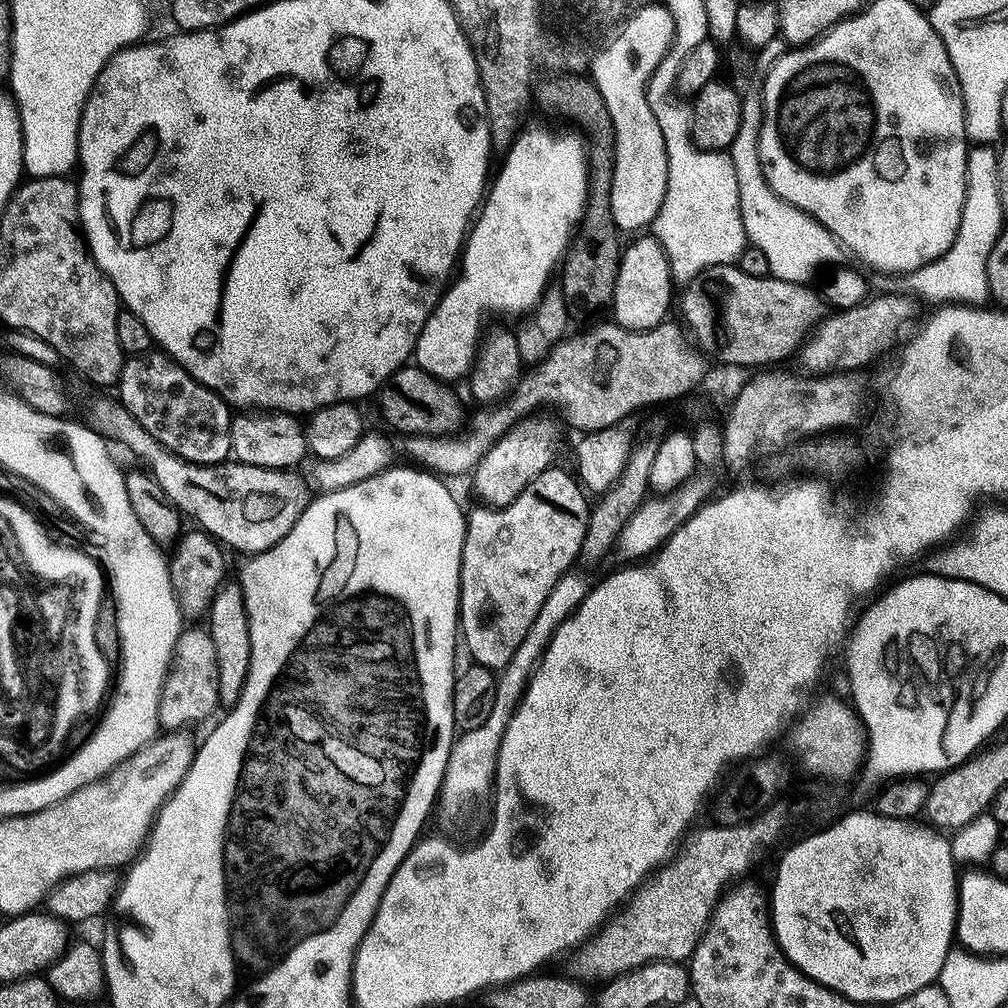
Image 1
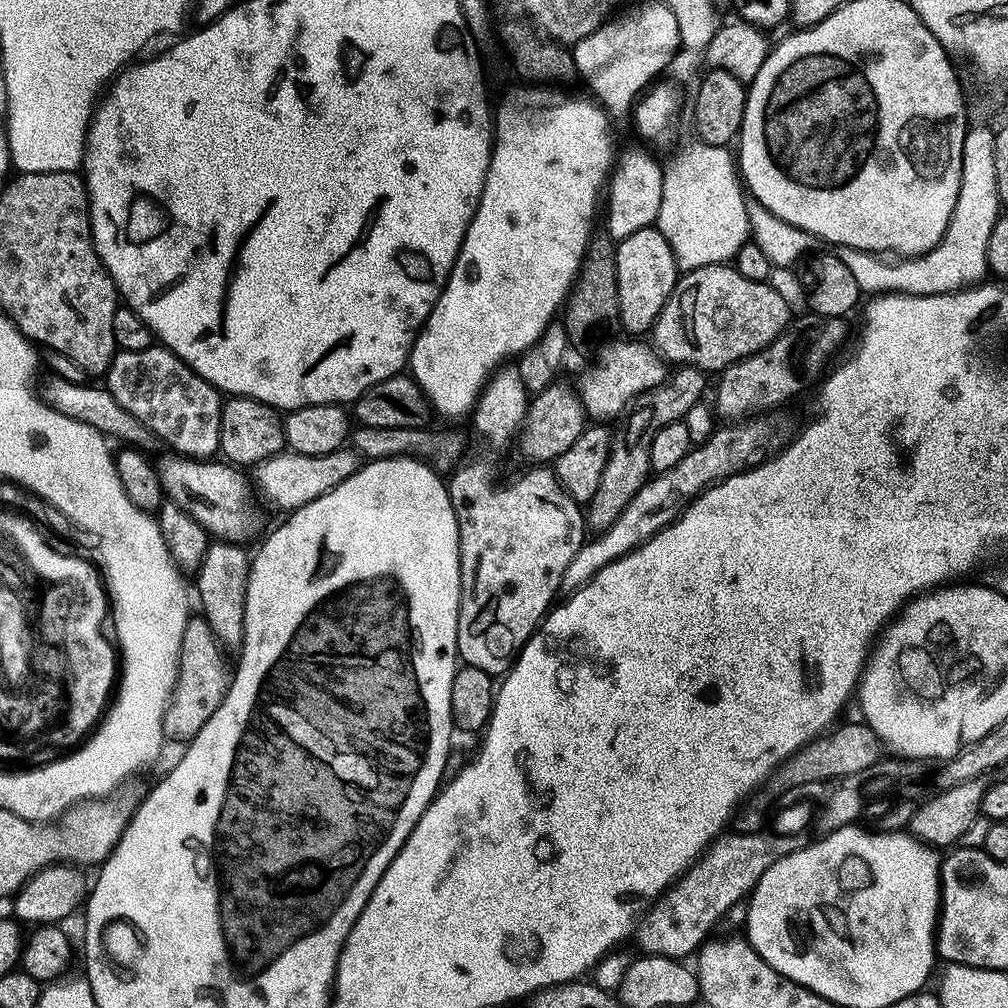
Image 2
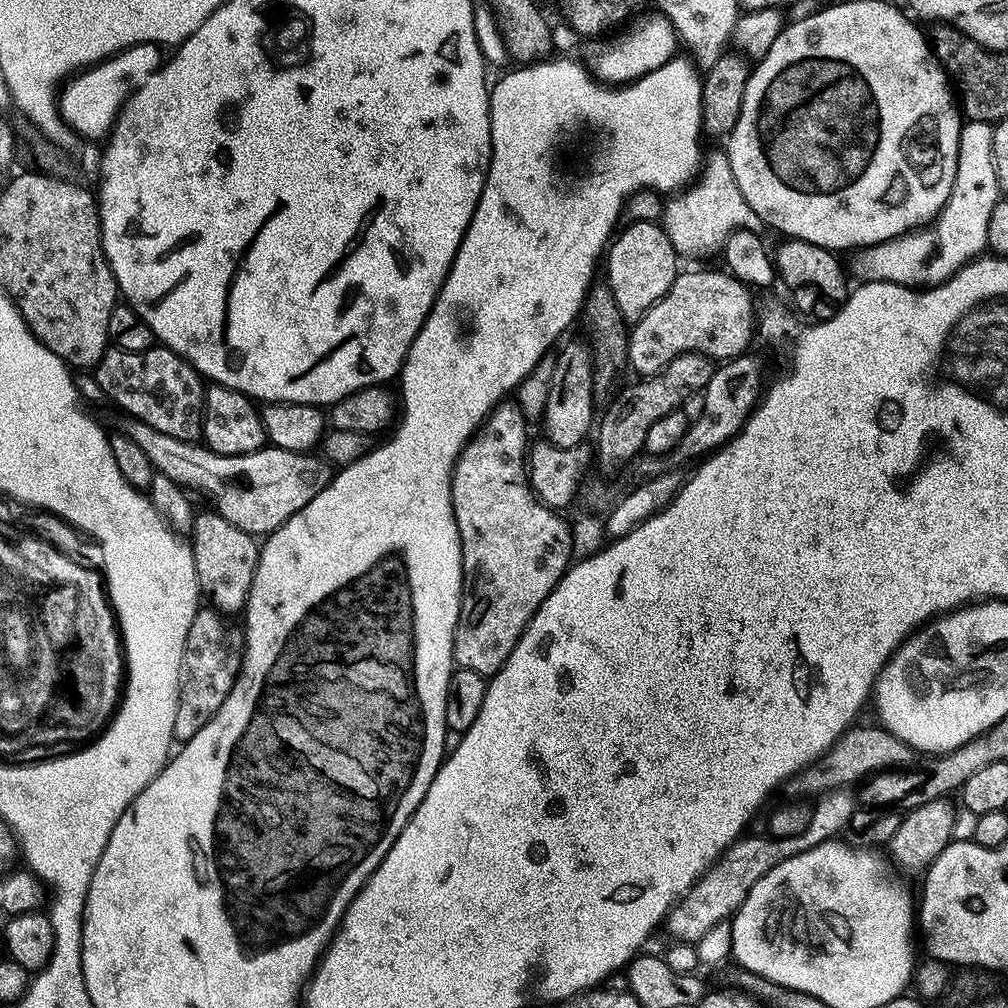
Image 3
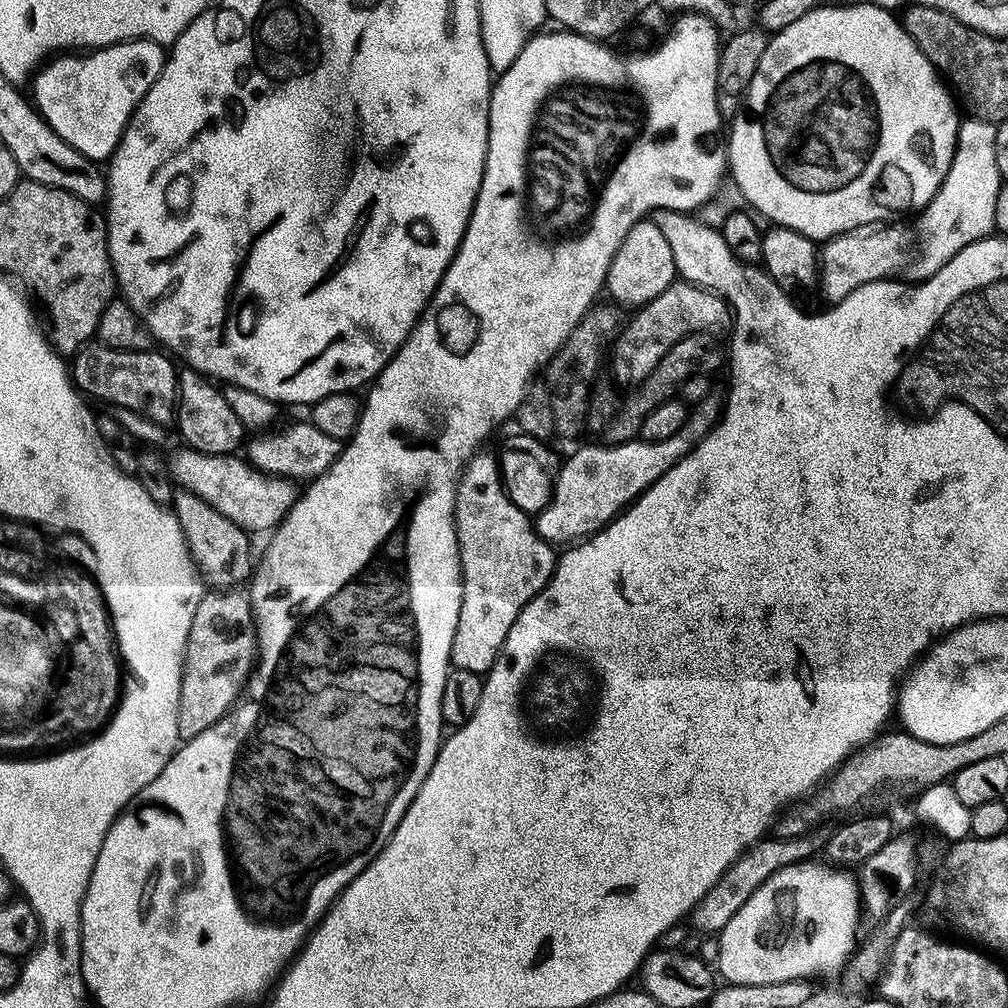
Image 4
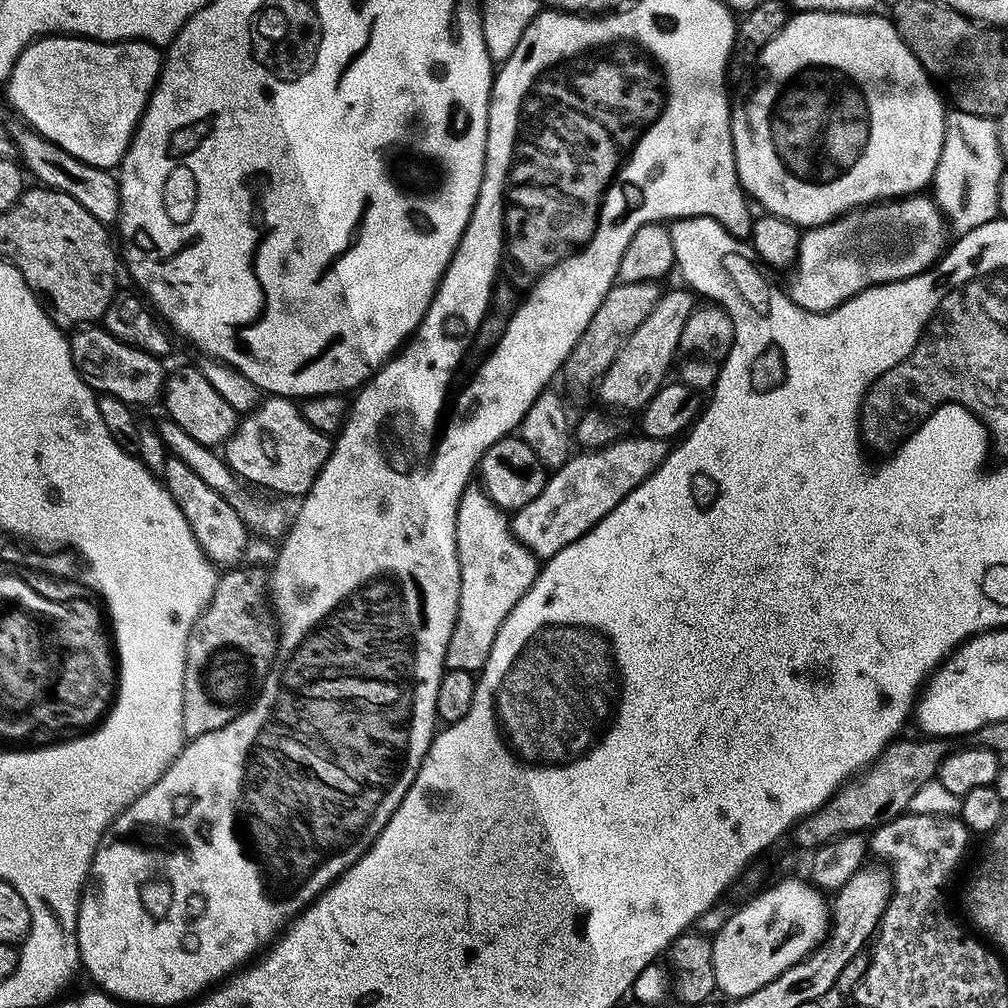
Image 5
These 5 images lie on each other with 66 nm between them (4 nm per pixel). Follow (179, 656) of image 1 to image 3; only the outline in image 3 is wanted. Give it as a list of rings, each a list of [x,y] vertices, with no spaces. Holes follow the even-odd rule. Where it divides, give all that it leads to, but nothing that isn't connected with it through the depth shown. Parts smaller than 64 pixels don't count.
[[[201,607],[190,622],[184,647],[184,671],[180,685],[180,701],[174,714],[173,737],[183,742],[194,738],[206,722],[226,702],[230,690],[240,672],[242,663],[242,640],[224,625],[225,617],[211,607]]]

